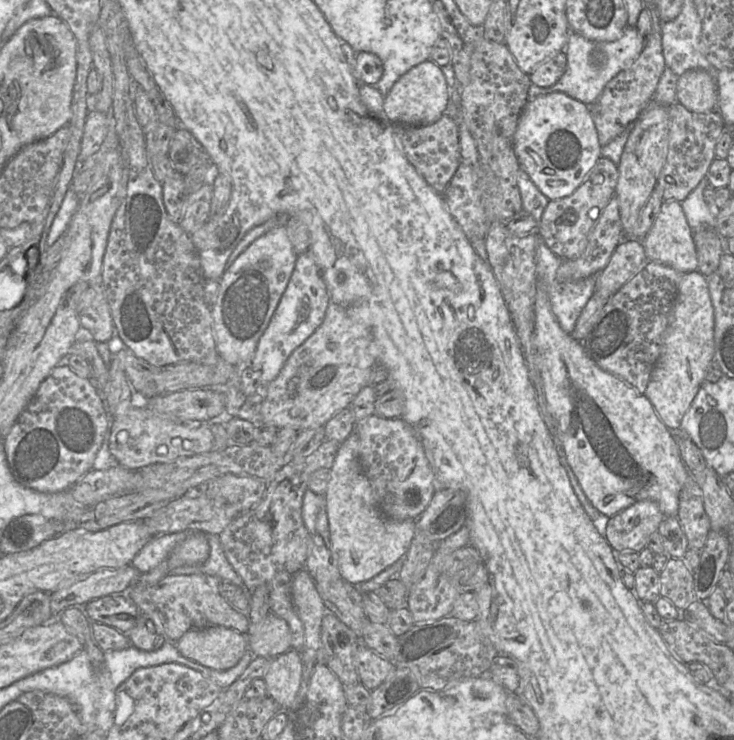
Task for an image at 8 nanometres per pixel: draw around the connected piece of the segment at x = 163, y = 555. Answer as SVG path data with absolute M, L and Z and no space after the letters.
M193 531L153 537L136 554L132 561L133 567L137 568L142 574L153 570L169 556L178 543L185 540L191 533L193 533Z

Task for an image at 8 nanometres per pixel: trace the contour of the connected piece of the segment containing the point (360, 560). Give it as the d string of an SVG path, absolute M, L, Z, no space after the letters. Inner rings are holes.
M350 434L340 444L325 492L329 535L341 577L352 585L366 582L403 558L415 535L415 520L393 520L381 511L359 460L359 438Z

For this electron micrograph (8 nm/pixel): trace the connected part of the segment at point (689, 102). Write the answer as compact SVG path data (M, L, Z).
M689 70L678 76L677 102L696 113L717 109L718 90L715 77L708 71Z

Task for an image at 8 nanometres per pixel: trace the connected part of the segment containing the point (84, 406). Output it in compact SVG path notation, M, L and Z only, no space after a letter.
M67 364L57 365L2 441L14 479L42 493L69 489L93 469L110 424L108 408L94 382L80 377Z

